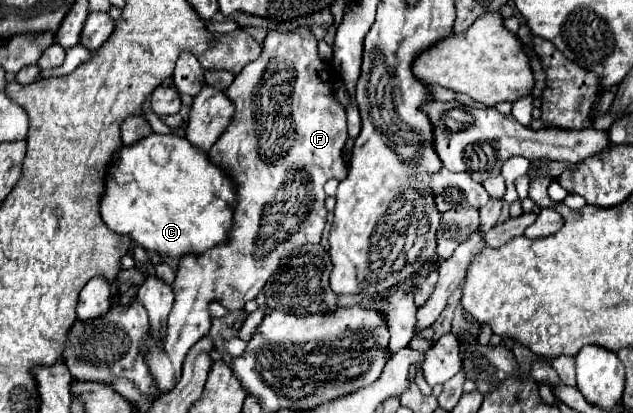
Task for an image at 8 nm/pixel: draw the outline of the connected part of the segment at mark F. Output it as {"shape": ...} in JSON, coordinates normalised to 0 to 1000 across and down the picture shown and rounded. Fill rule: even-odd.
{"shape":[[[471,65],[461,75],[427,70],[414,99],[411,138],[385,157],[385,167],[357,215],[357,230],[373,254],[373,274],[363,308],[335,351],[329,375],[341,400],[367,419],[376,443],[370,554],[363,564],[363,588],[338,598],[335,608],[325,608],[319,617],[291,617],[284,627],[278,680],[272,690],[278,729],[265,768],[262,821],[256,826],[256,840],[246,840],[237,816],[224,835],[224,855],[253,952],[269,947],[281,927],[288,874],[297,845],[329,806],[332,729],[348,729],[360,753],[385,748],[385,734],[404,724],[423,671],[439,651],[445,622],[458,617],[468,598],[477,598],[483,588],[506,588],[509,579],[509,559],[515,545],[512,443],[518,433],[537,438],[550,424],[550,400],[540,380],[550,317],[547,264],[528,235],[528,201],[534,196],[534,177],[524,167],[521,148],[506,148],[499,104],[502,99],[487,65]]]}

